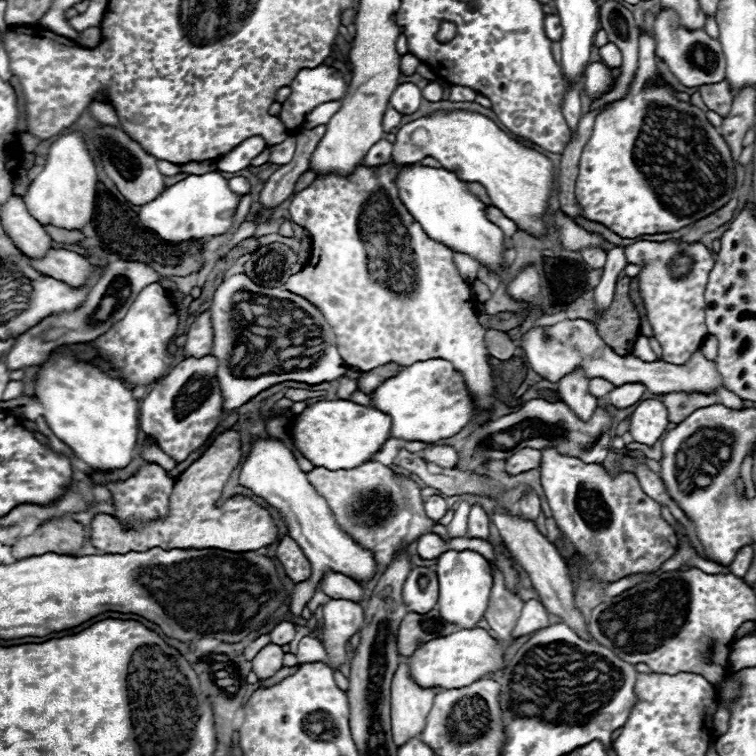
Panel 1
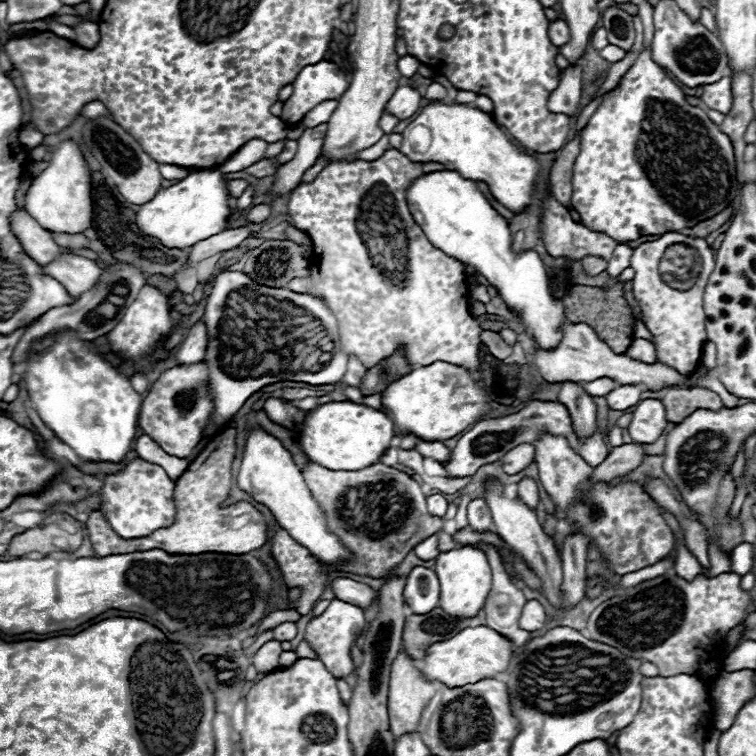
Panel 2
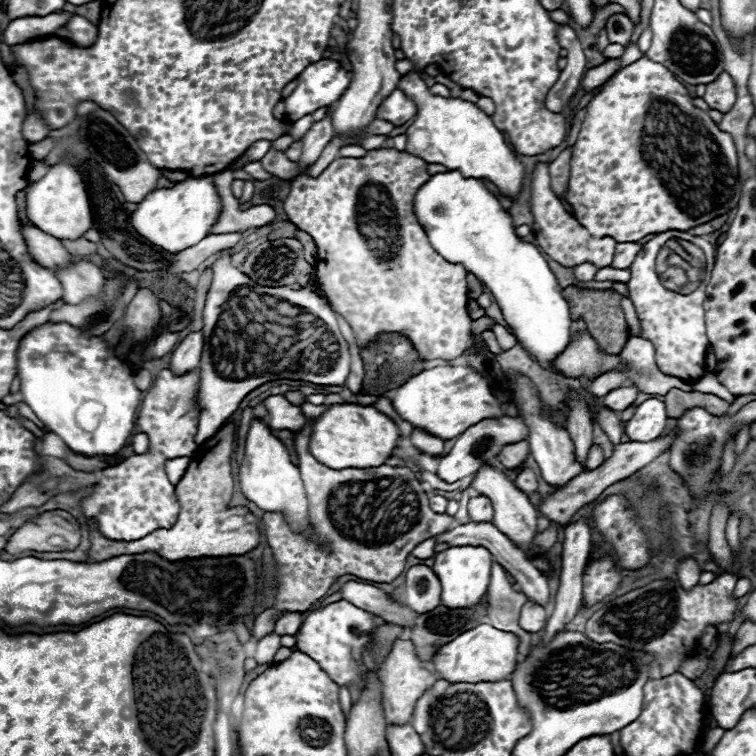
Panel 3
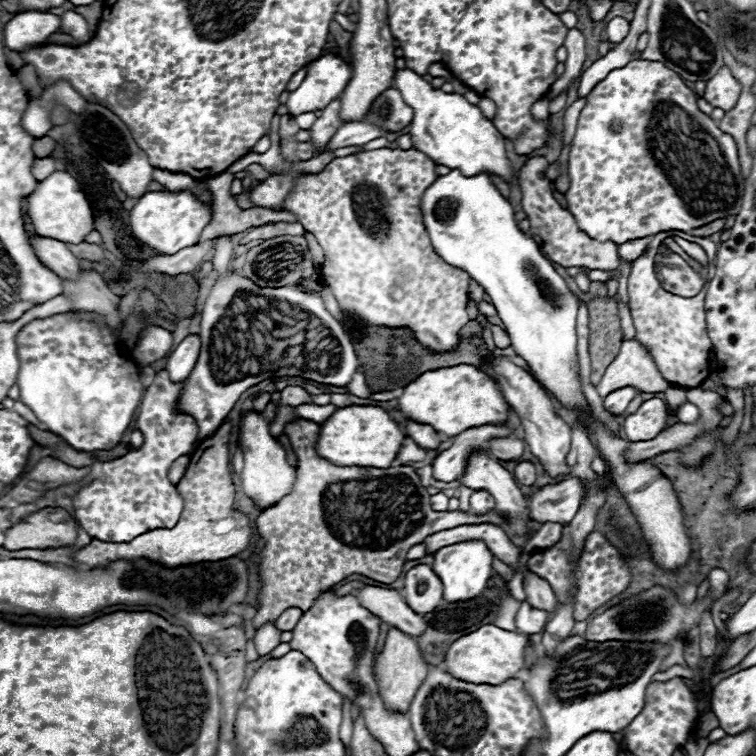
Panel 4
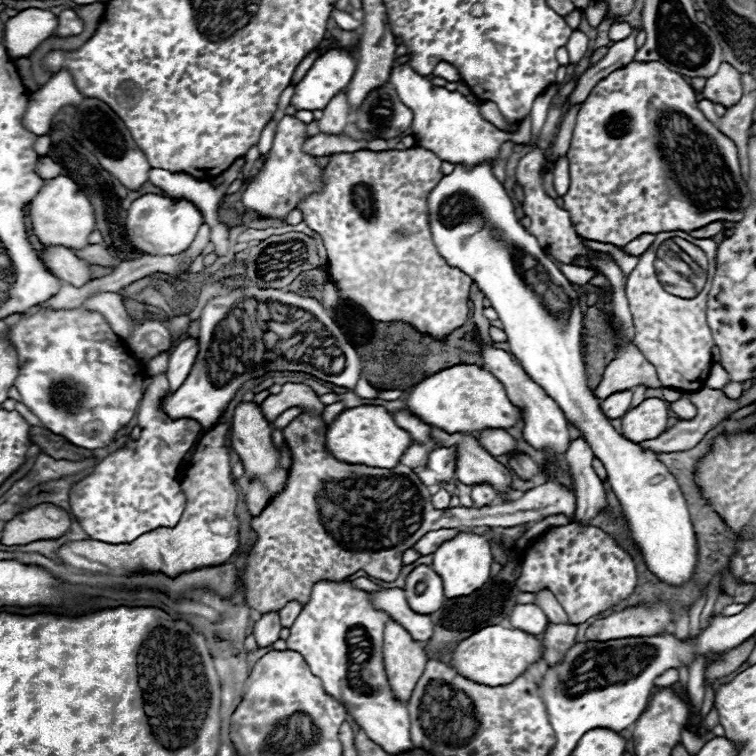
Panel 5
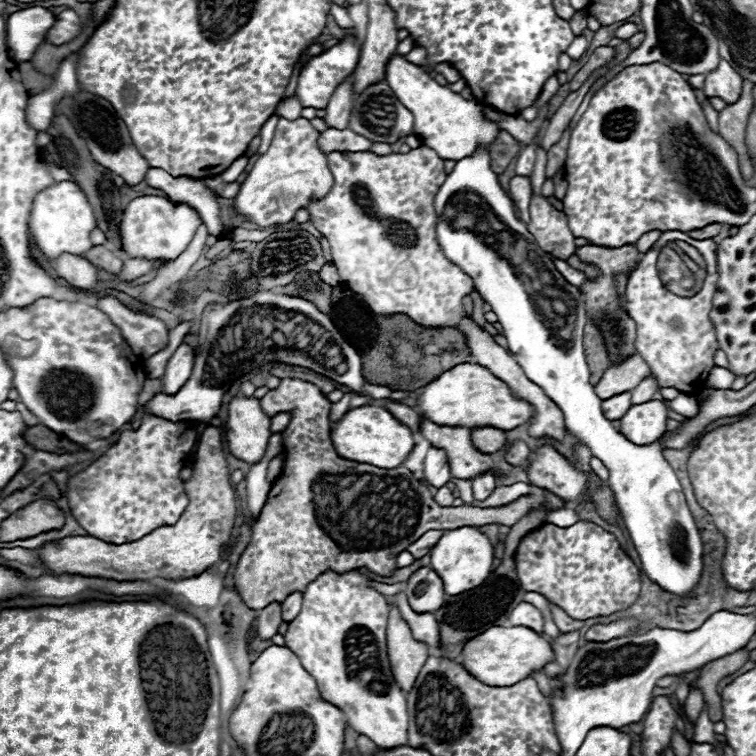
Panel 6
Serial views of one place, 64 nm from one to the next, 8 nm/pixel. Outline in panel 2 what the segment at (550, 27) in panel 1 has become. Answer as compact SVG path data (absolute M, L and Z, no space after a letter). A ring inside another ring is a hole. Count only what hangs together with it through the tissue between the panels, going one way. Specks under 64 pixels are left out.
M554 20L548 24L548 36L552 40L552 44L556 46L564 46L570 40L570 32L564 20Z

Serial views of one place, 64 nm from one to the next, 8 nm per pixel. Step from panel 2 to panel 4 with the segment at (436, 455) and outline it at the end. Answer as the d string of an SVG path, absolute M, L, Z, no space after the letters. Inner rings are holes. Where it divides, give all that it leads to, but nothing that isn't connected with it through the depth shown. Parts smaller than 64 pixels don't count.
M408 420L406 424L406 434L424 450L436 450L442 442L442 436L438 432L434 432L426 424L416 424L412 420Z

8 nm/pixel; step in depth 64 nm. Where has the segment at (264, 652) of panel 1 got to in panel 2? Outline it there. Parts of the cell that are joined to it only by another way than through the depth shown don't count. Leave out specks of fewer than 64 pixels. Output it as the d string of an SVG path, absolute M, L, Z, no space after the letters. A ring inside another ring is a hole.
M270 640L270 642L266 642L266 644L254 654L252 664L256 666L256 670L258 670L260 674L270 674L272 670L280 668L280 662L278 662L278 660L280 660L280 652L282 652L280 642Z

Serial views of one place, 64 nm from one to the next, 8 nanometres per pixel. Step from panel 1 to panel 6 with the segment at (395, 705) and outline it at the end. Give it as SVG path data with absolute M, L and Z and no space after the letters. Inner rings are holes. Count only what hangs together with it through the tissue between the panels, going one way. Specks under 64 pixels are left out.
M396 608L390 610L386 640L388 640L388 660L392 676L396 684L400 684L402 692L408 694L412 690L412 684L416 682L416 676L420 674L420 668L430 656L428 646L412 638L408 624L400 618Z

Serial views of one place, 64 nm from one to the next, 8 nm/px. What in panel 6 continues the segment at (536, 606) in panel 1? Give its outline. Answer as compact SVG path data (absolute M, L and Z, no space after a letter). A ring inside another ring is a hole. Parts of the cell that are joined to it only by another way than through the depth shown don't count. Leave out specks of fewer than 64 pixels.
M520 602L512 610L508 620L510 620L512 626L526 626L526 628L532 628L534 632L542 632L544 630L544 616L542 616L542 612L536 606L528 604L528 602Z

